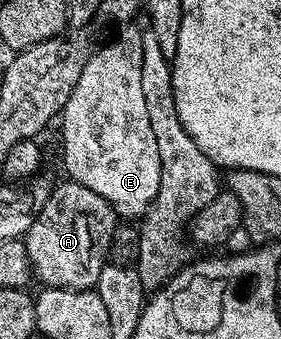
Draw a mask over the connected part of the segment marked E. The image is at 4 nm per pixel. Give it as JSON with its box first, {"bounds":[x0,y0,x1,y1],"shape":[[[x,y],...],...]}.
{"bounds":[60,26,160,218],"shape":[[[134,26],[123,27],[115,40],[103,48],[95,47],[88,62],[83,66],[79,81],[72,90],[68,102],[60,110],[62,120],[62,160],[73,183],[88,186],[88,190],[100,194],[114,207],[119,217],[141,218],[152,206],[156,192],[160,190],[160,149],[148,126],[148,109],[144,103],[144,89],[141,69],[144,67],[142,32]]]}

